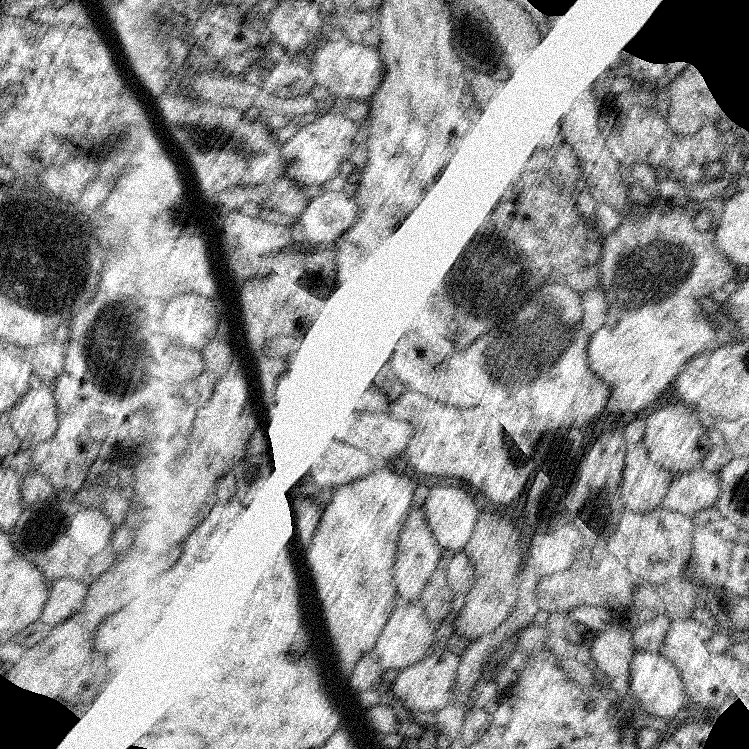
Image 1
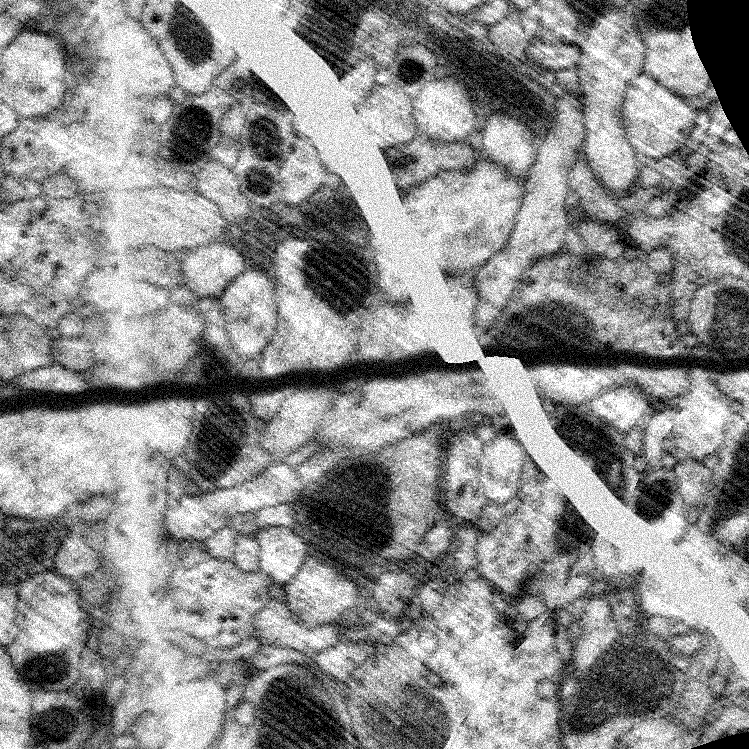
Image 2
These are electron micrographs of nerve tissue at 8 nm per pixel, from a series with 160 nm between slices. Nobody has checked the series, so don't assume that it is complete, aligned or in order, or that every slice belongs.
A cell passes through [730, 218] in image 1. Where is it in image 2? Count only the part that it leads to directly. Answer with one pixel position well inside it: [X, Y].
[657, 122]

